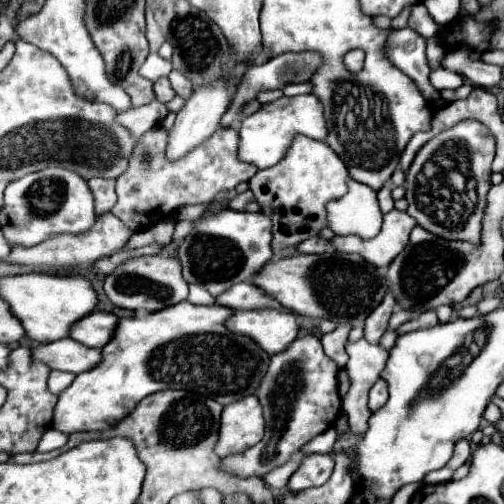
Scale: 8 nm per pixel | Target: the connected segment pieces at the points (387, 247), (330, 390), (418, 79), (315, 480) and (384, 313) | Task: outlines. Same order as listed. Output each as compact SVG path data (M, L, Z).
M390 210L384 214L384 224L378 236L370 240L362 240L358 236L334 236L330 246L338 252L356 252L368 262L374 262L374 266L388 266L406 246L414 226L414 218L406 212Z
M316 334L298 336L282 354L270 356L270 366L256 390L264 408L266 430L262 440L244 454L224 458L222 468L230 474L264 476L272 468L286 464L308 440L334 426L342 412L342 398L338 396L338 366L326 358L322 342Z
M412 28L390 30L386 52L390 62L416 82L426 100L435 102L441 98L440 92L429 82L431 69L426 62L426 40L418 32Z
M308 454L304 456L300 468L288 480L288 490L304 492L308 488L322 486L330 478L332 468L334 468L332 454Z
M388 292L386 298L372 310L372 314L366 318L366 326L364 326L364 338L370 344L378 344L380 336L386 332L386 324L388 318L392 314L392 306L394 306L394 296Z

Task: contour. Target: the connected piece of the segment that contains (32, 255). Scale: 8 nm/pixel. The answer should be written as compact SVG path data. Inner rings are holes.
M100 214L96 218L96 224L86 234L54 234L54 238L46 238L46 242L40 242L38 246L10 244L12 252L6 256L6 262L18 266L42 266L42 268L52 268L56 272L74 266L92 266L100 258L106 258L116 250L120 250L130 236L132 232L114 214Z

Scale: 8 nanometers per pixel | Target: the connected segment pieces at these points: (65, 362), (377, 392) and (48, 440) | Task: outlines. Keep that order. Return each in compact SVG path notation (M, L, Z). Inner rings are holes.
M62 338L62 342L42 344L32 350L34 356L40 362L46 362L46 366L52 366L52 370L64 370L72 374L80 374L94 368L102 358L98 348L86 348L70 338Z
M380 378L380 380L372 386L372 390L370 390L370 402L368 402L368 406L370 406L370 410L374 412L374 410L378 410L384 402L388 402L388 386L386 386L386 382Z
M50 428L50 430L46 430L46 434L42 436L42 440L40 440L40 444L38 444L38 450L40 450L40 452L50 452L50 450L54 450L54 448L62 448L66 442L68 442L68 434L62 434L60 430Z

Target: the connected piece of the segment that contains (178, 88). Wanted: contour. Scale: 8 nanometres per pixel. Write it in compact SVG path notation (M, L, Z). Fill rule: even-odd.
M172 70L168 78L170 78L170 82L172 82L172 88L174 88L174 92L186 100L186 98L190 96L192 88L194 88L194 86L192 86L192 82L190 82L190 80L188 80L184 74L180 74L178 70Z

